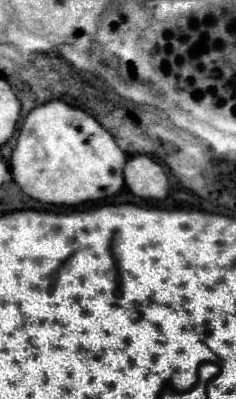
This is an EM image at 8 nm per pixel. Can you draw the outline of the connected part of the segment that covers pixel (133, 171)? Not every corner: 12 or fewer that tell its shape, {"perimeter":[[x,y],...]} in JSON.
{"perimeter":[[133,155],[125,185],[141,199],[165,199],[169,179],[163,167]]}

